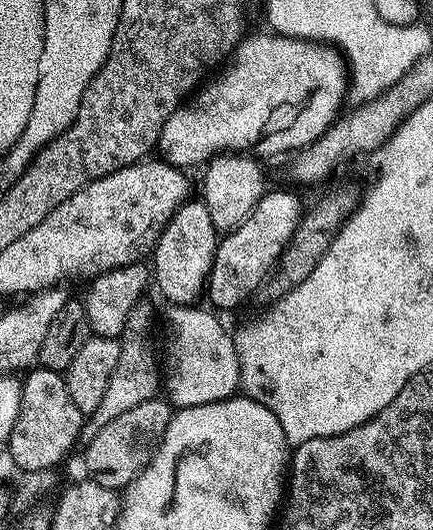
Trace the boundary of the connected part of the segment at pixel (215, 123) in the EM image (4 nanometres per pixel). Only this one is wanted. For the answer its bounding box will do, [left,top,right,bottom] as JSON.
[159,31,347,167]

